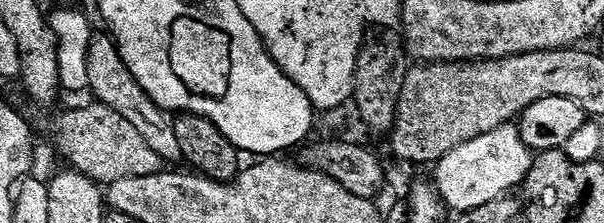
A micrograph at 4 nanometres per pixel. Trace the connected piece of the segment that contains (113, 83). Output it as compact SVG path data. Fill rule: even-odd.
M94 32L90 39L90 47L87 51L87 75L88 90L94 94L94 100L105 106L111 107L112 110L119 112L127 123L151 143L155 151L159 151L162 162L182 160L181 148L179 147L179 138L175 136L175 127L173 126L173 117L166 110L158 109L157 104L150 99L147 91L135 83L135 75L127 71L127 65L123 63L123 55L119 55L117 45L113 42L112 36Z

